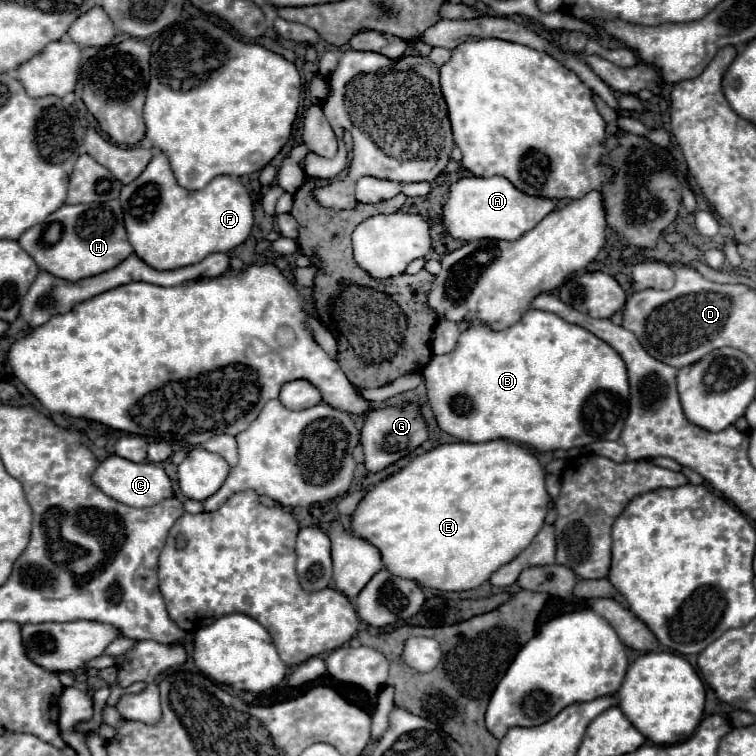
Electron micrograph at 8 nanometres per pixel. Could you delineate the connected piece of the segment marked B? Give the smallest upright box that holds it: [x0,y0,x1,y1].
[423,310,629,450]

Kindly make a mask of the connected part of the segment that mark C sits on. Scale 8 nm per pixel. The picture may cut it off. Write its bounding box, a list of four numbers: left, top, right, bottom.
[93,456,175,508]

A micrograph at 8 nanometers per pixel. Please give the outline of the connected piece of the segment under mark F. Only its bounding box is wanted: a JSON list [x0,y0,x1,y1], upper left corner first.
[119,152,253,270]

